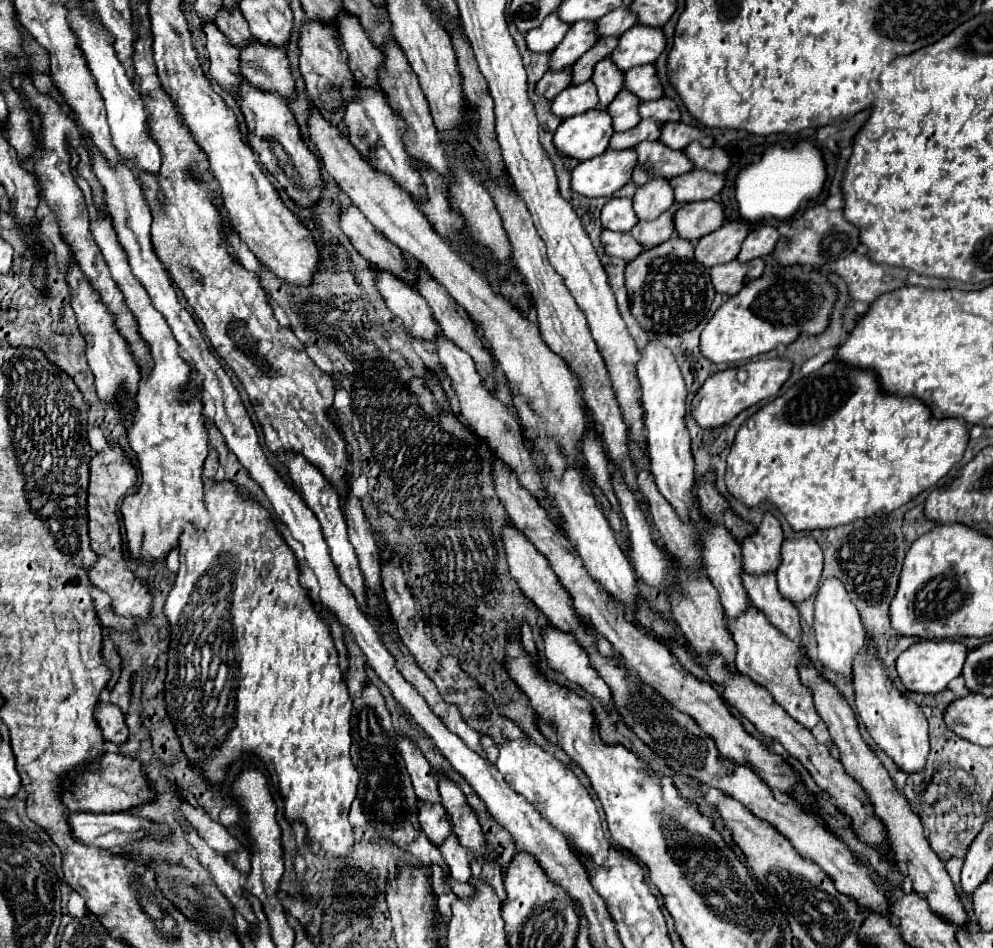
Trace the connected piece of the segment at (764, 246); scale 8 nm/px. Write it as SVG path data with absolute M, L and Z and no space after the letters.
M757 227L753 229L747 237L745 237L745 243L741 245L741 251L737 255L737 261L739 263L747 263L755 257L763 257L763 255L769 255L769 251L773 251L775 243L777 243L777 231L773 227Z

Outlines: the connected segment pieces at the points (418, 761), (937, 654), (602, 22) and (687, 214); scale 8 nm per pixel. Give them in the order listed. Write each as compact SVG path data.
M401 739L399 743L399 751L405 759L405 767L411 775L413 787L417 797L423 803L441 803L441 795L439 795L439 785L437 779L427 763L427 759L421 755L421 751L409 741L409 739Z
M919 641L897 657L897 673L899 673L901 683L909 691L923 693L923 695L935 695L935 693L941 693L951 679L961 675L965 657L967 657L967 647L961 643L955 643L955 641Z
M619 7L611 11L609 15L601 17L597 21L597 37L619 37L627 29L631 29L637 23L637 17L633 13L627 13L627 7Z
M709 199L683 205L679 211L675 211L673 223L677 235L695 245L703 235L719 229L723 219L725 219L723 205Z

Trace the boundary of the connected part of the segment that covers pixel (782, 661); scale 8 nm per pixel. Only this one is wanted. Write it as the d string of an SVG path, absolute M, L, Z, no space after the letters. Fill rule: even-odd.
M749 607L745 615L739 619L727 621L727 627L737 643L737 669L743 675L749 675L753 683L765 687L777 705L781 705L797 723L811 729L815 727L821 717L817 715L817 709L813 707L813 691L801 683L799 677L799 657L807 657L807 651L801 647L799 641L789 641L785 635L781 635L773 625L769 625L767 617L755 609Z

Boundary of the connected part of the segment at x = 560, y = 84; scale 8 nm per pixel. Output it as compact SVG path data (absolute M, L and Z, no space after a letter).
M561 69L561 71L547 71L539 81L537 81L537 95L545 97L545 99L553 99L555 95L559 95L565 87L569 87L571 81L571 69Z

